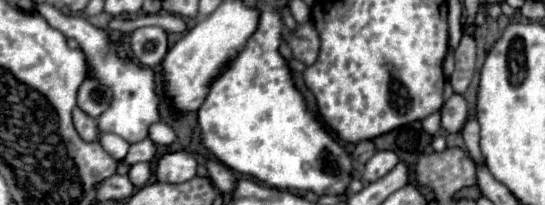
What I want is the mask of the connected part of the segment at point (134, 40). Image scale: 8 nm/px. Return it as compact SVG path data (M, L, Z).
M158 26L138 28L130 36L130 48L142 66L156 66L168 52L168 34Z

